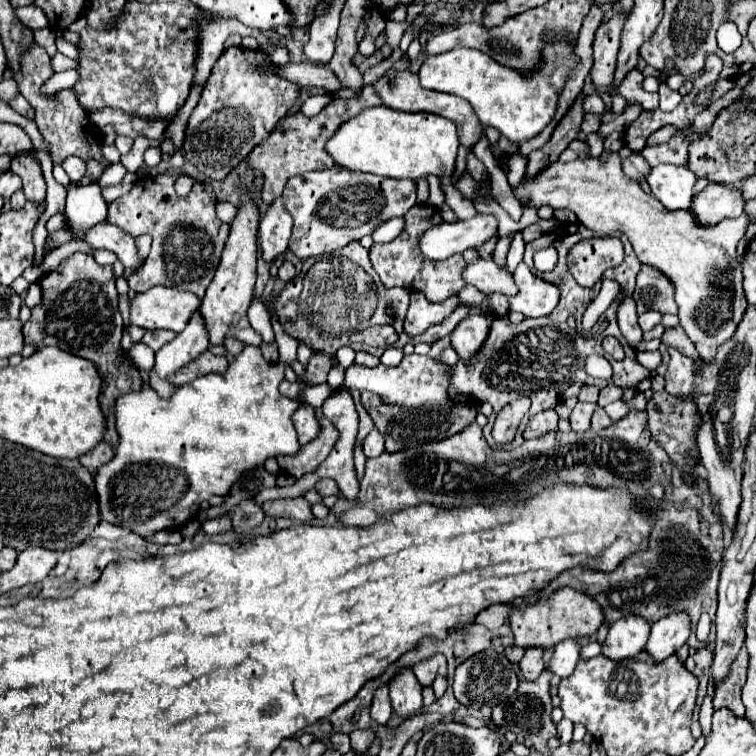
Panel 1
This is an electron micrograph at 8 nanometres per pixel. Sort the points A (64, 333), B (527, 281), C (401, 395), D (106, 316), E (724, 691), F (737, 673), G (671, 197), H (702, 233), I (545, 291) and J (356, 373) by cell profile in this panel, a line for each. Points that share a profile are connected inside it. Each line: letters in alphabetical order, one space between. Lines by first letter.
A D
B I
C J
E F
G
H

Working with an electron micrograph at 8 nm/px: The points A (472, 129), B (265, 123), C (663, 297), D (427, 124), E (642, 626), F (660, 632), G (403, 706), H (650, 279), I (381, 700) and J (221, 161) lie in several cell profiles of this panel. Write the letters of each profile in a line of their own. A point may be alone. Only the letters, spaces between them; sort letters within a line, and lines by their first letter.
A
B J
C H
D
E
F
G
I

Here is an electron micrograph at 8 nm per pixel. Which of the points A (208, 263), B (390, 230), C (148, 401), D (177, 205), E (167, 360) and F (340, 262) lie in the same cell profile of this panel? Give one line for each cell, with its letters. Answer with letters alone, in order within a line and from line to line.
A D
B
C
E
F

